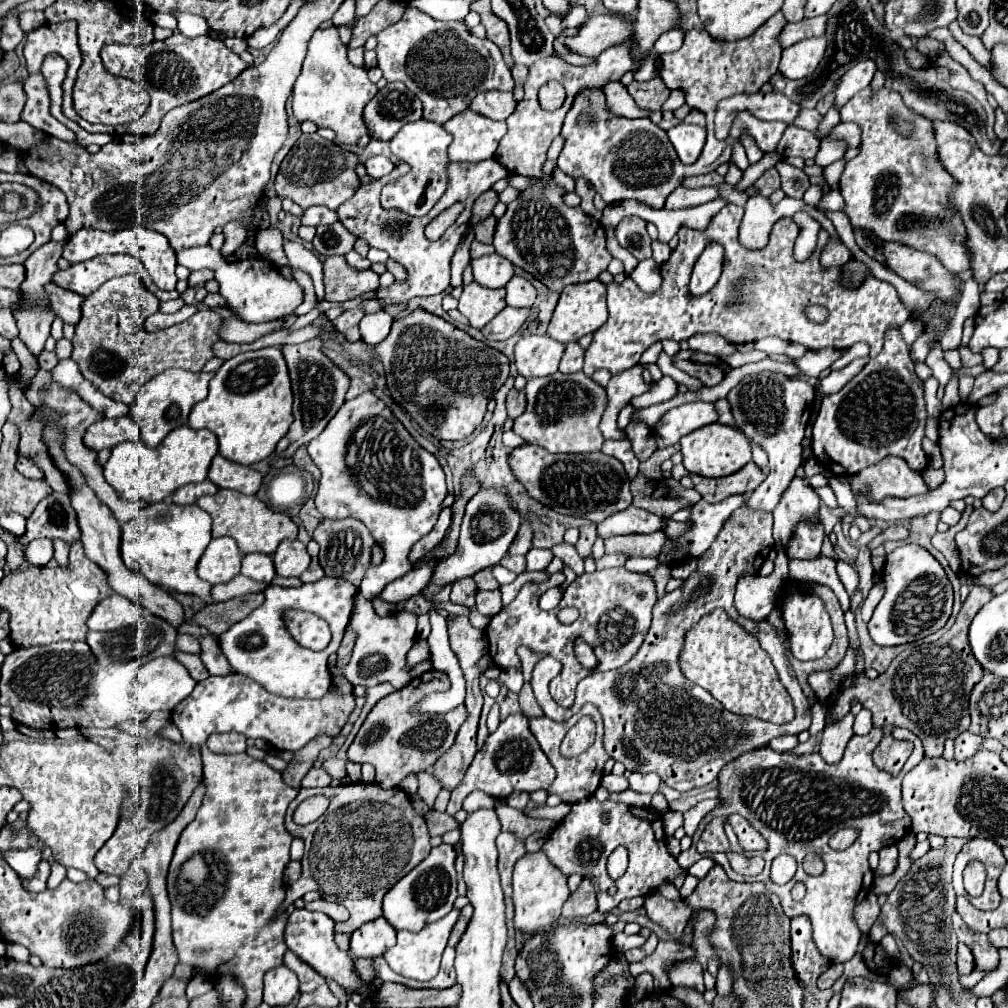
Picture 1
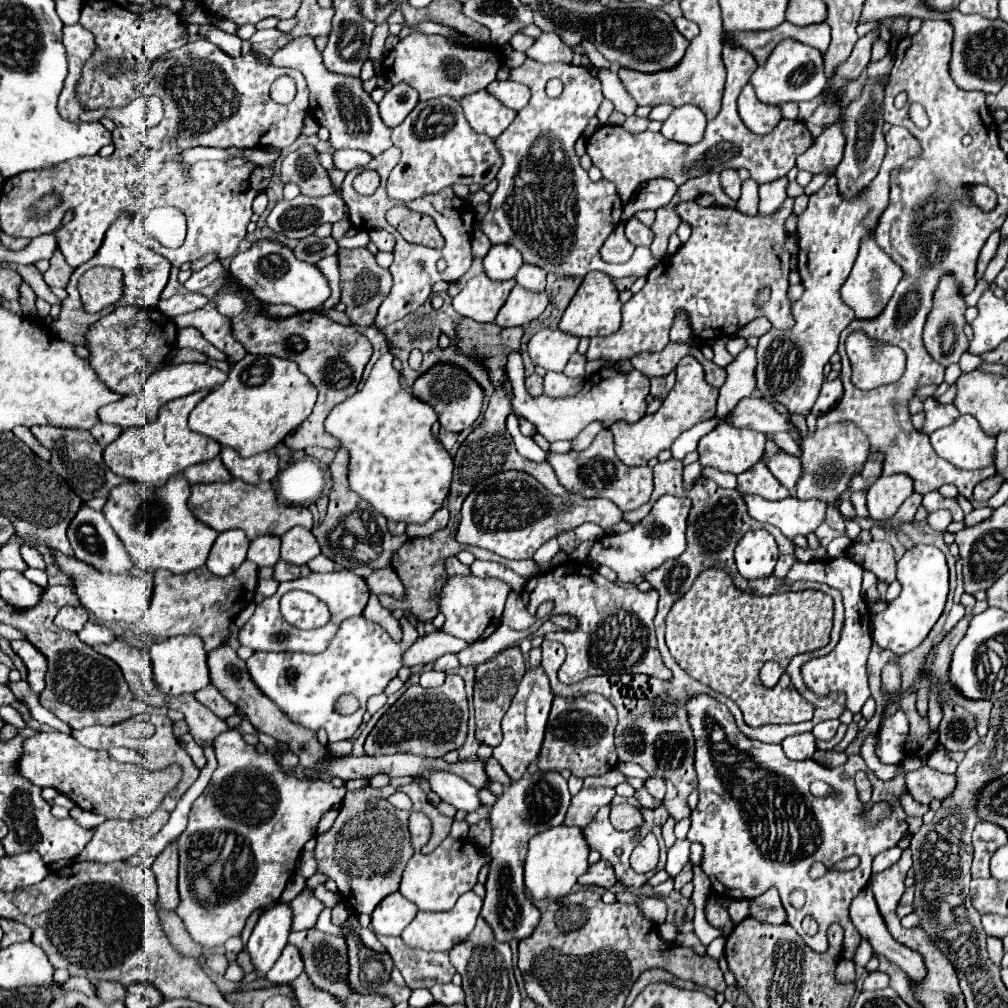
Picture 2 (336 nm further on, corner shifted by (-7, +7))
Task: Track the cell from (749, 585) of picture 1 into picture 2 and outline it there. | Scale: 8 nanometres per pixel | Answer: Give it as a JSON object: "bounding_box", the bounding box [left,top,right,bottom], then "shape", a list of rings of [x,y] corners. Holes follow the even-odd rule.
{"bounding_box":[735,530,779,580],"shape":[[[767,530],[747,532],[735,548],[735,562],[739,574],[747,580],[771,576],[777,558],[779,552],[775,538]]]}

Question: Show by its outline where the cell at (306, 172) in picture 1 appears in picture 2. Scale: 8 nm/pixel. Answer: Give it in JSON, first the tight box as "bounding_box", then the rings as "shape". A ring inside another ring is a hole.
{"bounding_box":[281,144,333,196],"shape":[[[303,144],[281,162],[281,180],[285,184],[297,184],[303,196],[327,196],[331,194],[333,182],[329,172],[319,162],[319,152],[311,144]]]}

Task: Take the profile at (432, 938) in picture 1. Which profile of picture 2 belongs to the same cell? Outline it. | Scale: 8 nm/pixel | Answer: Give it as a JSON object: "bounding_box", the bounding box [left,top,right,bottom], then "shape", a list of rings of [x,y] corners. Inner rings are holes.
{"bounding_box":[401,892,483,950],"shape":[[[467,892],[463,894],[457,904],[453,906],[453,910],[447,912],[419,912],[413,922],[403,930],[401,938],[409,948],[419,948],[419,950],[451,950],[455,944],[463,942],[469,932],[475,928],[475,920],[481,912],[481,904],[483,900],[475,894],[475,892]]]}

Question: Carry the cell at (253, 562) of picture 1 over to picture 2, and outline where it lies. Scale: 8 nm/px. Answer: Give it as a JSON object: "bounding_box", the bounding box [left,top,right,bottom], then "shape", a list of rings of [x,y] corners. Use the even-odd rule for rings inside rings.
{"bounding_box":[247,536,281,566],"shape":[[[259,536],[251,540],[247,560],[261,566],[275,566],[279,562],[279,544],[281,540],[275,536]]]}

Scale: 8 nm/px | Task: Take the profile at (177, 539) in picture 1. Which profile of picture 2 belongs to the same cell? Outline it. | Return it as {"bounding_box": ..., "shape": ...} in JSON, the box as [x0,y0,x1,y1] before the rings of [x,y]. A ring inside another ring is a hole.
{"bounding_box":[103,478,217,574],"shape":[[[171,478],[165,486],[151,490],[137,482],[125,482],[111,490],[103,514],[115,534],[121,538],[131,562],[139,570],[169,570],[187,574],[205,564],[217,532],[199,522],[187,508],[189,482],[185,478]]]}

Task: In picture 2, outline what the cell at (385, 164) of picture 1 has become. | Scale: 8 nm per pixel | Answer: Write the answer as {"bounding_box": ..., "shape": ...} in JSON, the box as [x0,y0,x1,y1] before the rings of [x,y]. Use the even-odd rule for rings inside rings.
{"bounding_box":[335,150,371,172],"shape":[[[337,150],[335,152],[335,166],[345,172],[365,166],[367,162],[371,162],[371,154],[367,154],[363,150]]]}

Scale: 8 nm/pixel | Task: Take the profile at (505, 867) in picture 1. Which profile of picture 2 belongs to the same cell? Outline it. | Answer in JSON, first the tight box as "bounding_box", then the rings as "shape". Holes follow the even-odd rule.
{"bounding_box":[481,772,571,942],"shape":[[[557,772],[545,774],[527,774],[519,782],[505,788],[503,796],[497,798],[495,806],[491,808],[491,830],[493,840],[489,846],[491,866],[487,878],[487,896],[481,908],[481,916],[493,928],[495,938],[501,942],[509,942],[511,938],[523,940],[533,934],[541,920],[541,912],[537,906],[525,896],[525,882],[523,882],[523,864],[527,856],[527,844],[533,836],[563,824],[567,808],[571,802],[571,794],[567,790],[567,780],[561,778]]]}

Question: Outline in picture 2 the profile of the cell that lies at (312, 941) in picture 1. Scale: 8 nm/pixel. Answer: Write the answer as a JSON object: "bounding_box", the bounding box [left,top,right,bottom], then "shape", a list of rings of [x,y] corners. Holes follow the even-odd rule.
{"bounding_box":[289,890,325,930],"shape":[[[303,890],[293,902],[289,902],[293,910],[293,924],[291,930],[309,930],[317,924],[319,914],[323,912],[325,904],[319,902],[311,890]]]}

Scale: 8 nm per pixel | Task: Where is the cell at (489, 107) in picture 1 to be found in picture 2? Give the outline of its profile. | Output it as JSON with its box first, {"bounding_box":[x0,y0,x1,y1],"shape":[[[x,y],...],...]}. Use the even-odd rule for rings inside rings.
{"bounding_box":[487,80,529,112],"shape":[[[495,80],[487,86],[487,92],[493,94],[507,108],[513,108],[515,112],[525,108],[529,102],[529,88],[525,84],[513,82],[513,80],[505,80],[505,82]]]}

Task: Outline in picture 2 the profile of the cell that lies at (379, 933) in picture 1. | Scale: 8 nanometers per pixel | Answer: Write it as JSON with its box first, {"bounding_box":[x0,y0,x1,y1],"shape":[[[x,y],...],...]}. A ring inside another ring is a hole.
{"bounding_box":[371,892,417,936],"shape":[[[399,892],[389,894],[371,914],[371,928],[377,936],[401,936],[417,914],[417,906]]]}

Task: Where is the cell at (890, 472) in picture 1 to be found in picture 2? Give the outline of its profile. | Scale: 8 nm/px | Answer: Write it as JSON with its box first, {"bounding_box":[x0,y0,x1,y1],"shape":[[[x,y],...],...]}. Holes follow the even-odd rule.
{"bounding_box":[867,474,913,520],"shape":[[[895,474],[895,476],[881,476],[867,492],[867,508],[873,520],[887,520],[891,518],[899,506],[913,494],[913,484],[909,476]]]}

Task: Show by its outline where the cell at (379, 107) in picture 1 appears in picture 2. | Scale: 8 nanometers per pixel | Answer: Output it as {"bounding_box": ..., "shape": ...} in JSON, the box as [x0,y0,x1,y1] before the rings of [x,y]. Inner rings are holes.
{"bounding_box":[379,84,419,128],"shape":[[[395,84],[379,102],[379,114],[389,128],[399,126],[417,106],[419,94],[407,84]]]}

